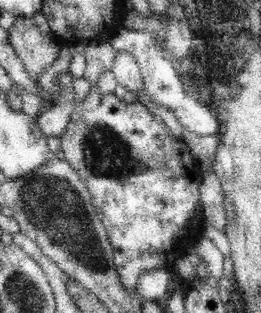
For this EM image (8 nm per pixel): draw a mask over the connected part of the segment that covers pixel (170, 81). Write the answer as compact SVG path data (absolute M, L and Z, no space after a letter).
M122 26L116 31L116 37L112 35L109 41L110 45L116 49L117 53L126 52L132 54L141 69L144 80L144 87L140 91L132 91L130 99L126 101L140 101L144 103L146 99L156 102L156 105L163 105L174 112L176 118L183 129L188 129L200 136L212 136L219 133L219 124L210 111L208 105L200 104L192 98L191 94L184 90L182 82L174 69L175 62L168 56L163 55L156 45L155 39L147 32L128 30Z

